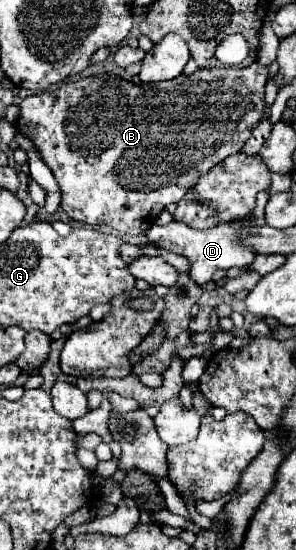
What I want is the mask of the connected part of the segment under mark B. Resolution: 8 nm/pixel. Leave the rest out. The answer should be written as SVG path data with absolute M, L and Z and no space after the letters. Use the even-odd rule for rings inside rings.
M252 62L246 68L204 68L198 70L194 74L180 74L174 80L166 80L166 82L154 82L154 84L132 84L124 78L116 78L114 74L100 74L100 76L90 76L90 78L82 78L78 82L68 82L62 84L56 90L46 90L40 94L32 94L24 100L20 100L18 108L20 108L20 116L16 120L18 130L32 140L32 144L36 146L42 162L52 170L60 194L62 194L62 210L74 218L76 222L84 222L84 224L100 224L100 226L110 226L114 230L118 230L120 234L144 234L156 220L156 216L168 206L168 204L176 204L184 198L186 190L190 190L190 186L194 186L198 182L198 178L202 174L206 174L212 166L216 166L218 162L222 162L224 158L232 156L234 152L240 152L244 142L250 138L252 130L256 128L256 124L262 120L264 116L264 84L268 80L268 70L258 64Z

